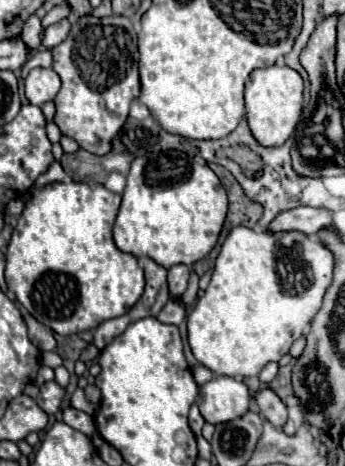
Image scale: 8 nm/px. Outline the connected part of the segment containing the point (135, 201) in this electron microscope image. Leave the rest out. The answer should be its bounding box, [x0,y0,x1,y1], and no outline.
[113,149,227,269]

